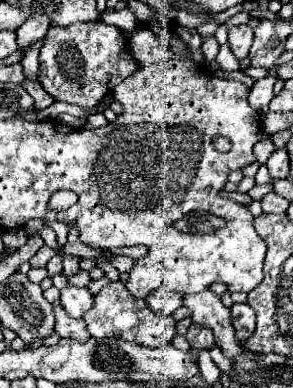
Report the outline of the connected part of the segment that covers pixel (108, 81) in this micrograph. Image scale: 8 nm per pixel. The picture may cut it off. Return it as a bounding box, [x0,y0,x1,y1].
[40,21,136,109]

